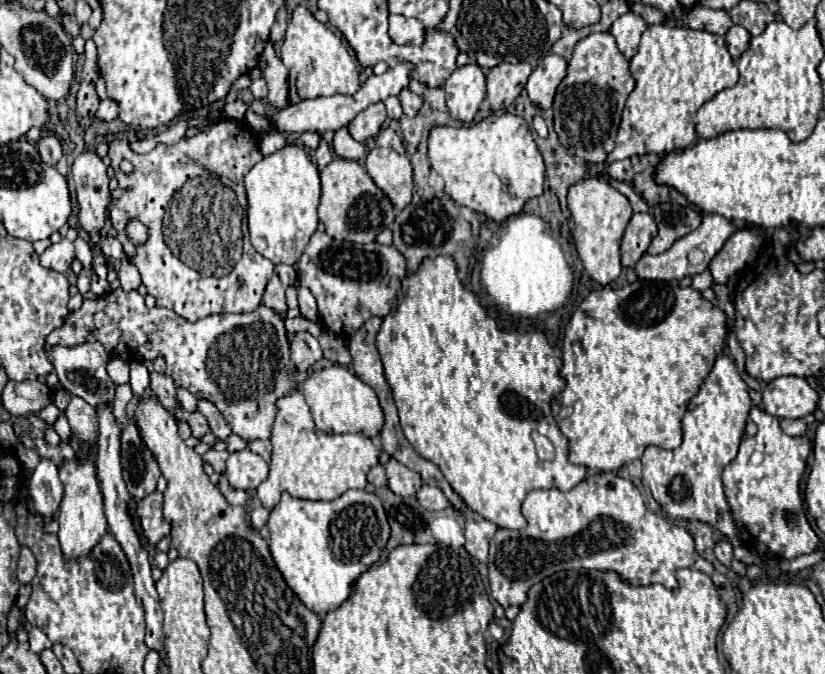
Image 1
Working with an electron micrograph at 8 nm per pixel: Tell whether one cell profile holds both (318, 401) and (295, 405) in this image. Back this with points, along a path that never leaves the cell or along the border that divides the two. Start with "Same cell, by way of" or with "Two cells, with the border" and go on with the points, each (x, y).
Two cells, with the border (300, 387), (310, 408), (316, 429), (327, 434), (361, 433), (374, 440)

